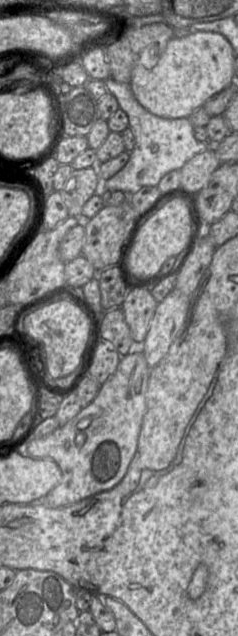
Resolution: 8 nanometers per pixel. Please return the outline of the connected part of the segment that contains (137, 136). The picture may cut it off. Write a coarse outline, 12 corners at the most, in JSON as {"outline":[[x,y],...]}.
{"outline":[[104,80],[135,144],[100,190],[157,186],[211,147],[188,118],[151,114],[129,84]]}

